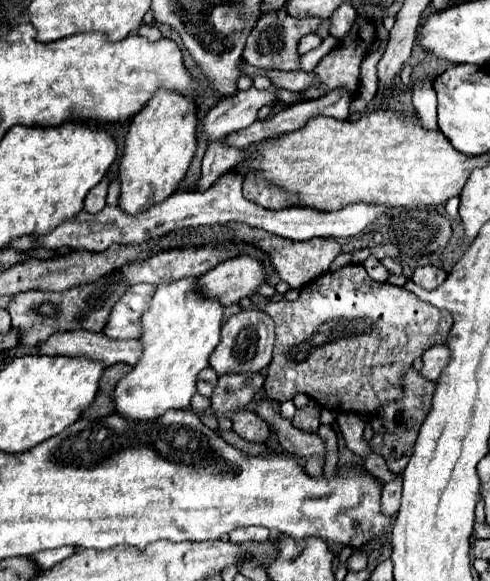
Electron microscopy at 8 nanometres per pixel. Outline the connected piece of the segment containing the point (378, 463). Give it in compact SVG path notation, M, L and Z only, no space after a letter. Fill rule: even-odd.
M375 452L367 454L363 460L365 460L365 464L363 464L363 466L365 466L373 476L381 478L383 482L391 482L391 480L395 478L395 474L393 474L393 472L389 472L389 468L387 468L385 460L383 460L381 456L377 456Z

